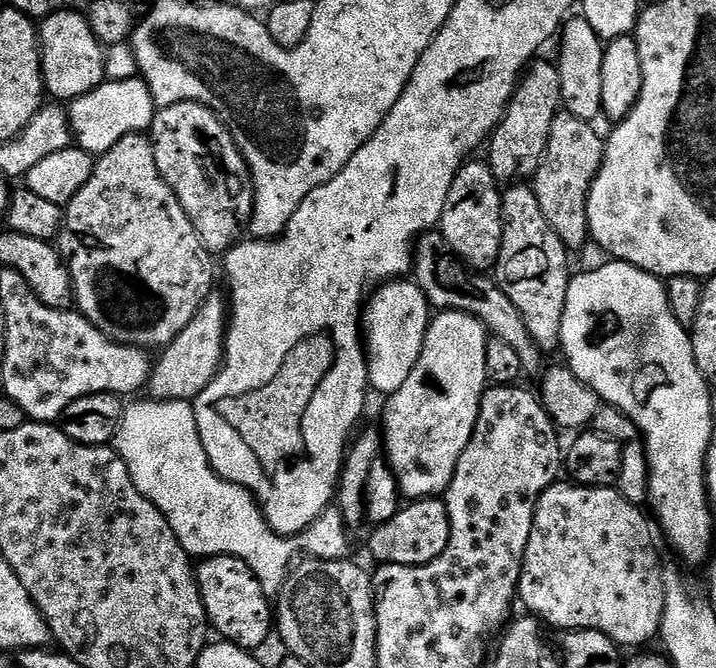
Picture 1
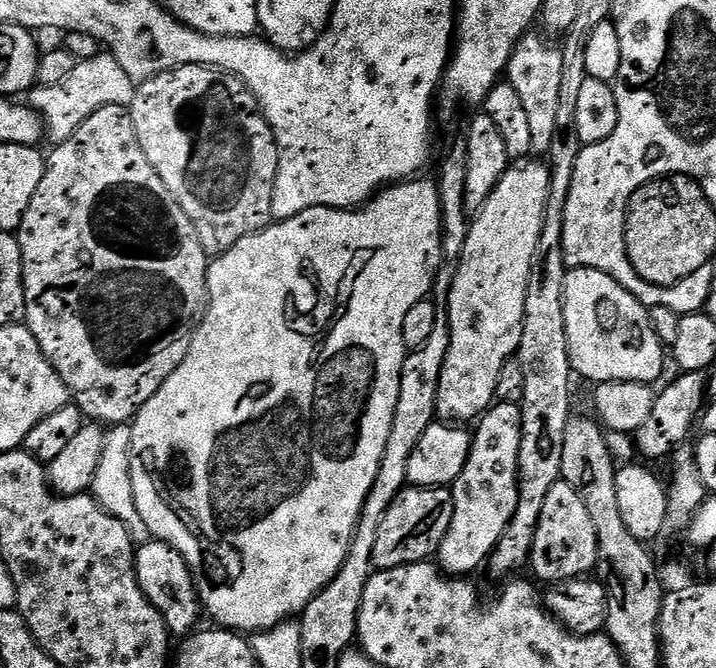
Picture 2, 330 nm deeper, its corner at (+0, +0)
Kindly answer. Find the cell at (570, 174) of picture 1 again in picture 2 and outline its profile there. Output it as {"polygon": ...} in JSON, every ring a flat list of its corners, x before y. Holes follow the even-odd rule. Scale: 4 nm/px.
{"polygon":[[535,34,523,36,508,63,506,80,514,86,514,90,522,98,528,115,530,131,534,137,533,153,546,154,552,149,554,134,558,130,558,98,562,86,560,48]]}

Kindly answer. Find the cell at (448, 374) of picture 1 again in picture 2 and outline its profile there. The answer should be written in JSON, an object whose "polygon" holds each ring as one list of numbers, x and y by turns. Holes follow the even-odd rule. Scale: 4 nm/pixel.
{"polygon":[[529,158,509,166,506,174,502,174,498,186,494,186,494,190,490,194,488,201,480,207,480,211,475,213,474,219,471,221,468,237,466,238,466,246,462,250,458,263,455,265,452,274,452,286,446,297,446,303,448,303,446,311,448,313,448,329,450,330,450,350,446,354,446,362,442,368,438,398,436,399,436,415,441,421,468,422,464,420,473,419,472,421,475,421,477,418,483,416,496,400,498,374,502,374,502,366,506,366,506,362,513,359,519,353,520,343,522,342,522,322,524,321,524,311,526,310,526,286,530,282,530,270,534,262,534,254,538,250,538,242,542,238,544,215,546,214,548,195,550,194,550,186,552,185,551,167,547,163,539,164,536,160,539,159]]}

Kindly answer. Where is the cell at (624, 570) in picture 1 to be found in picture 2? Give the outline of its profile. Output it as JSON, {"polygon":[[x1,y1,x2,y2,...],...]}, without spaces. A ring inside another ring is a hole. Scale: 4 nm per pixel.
{"polygon":[[560,479,550,486,550,494,546,494,546,502,542,506,542,518,538,518,538,534,534,534,530,561,530,568,536,571,535,579,555,582,588,576,591,568,593,571,597,567,599,559,598,534,590,513,586,511,586,502,578,498,574,486]]}

